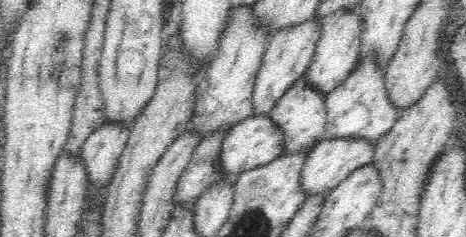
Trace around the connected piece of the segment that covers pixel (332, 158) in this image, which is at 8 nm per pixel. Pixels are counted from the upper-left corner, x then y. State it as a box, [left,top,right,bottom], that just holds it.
[300,139,374,198]

